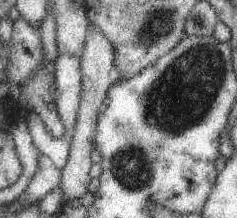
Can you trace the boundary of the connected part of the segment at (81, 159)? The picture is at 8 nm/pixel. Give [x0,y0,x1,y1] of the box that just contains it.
[57,24,118,202]

